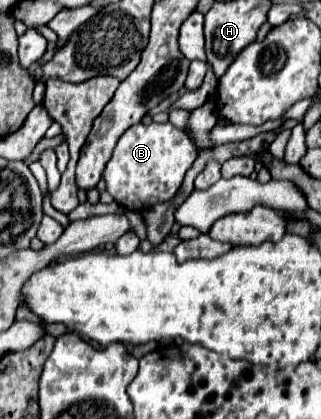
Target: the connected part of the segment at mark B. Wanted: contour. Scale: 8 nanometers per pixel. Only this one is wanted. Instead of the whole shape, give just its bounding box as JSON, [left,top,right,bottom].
[103,122,199,212]

